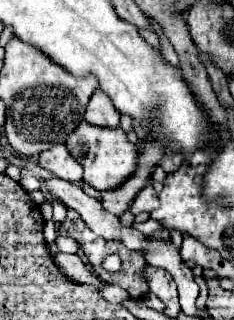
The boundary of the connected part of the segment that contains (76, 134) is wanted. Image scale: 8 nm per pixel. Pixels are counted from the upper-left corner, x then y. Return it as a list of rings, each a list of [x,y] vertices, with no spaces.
[[[80,123],[66,139],[68,151],[74,155],[74,159],[84,167],[84,181],[90,183],[92,187],[100,191],[108,189],[118,189],[128,177],[136,171],[136,159],[138,159],[138,149],[136,145],[128,143],[126,133],[116,127],[116,129],[104,129],[104,127],[92,127],[88,123]]]

